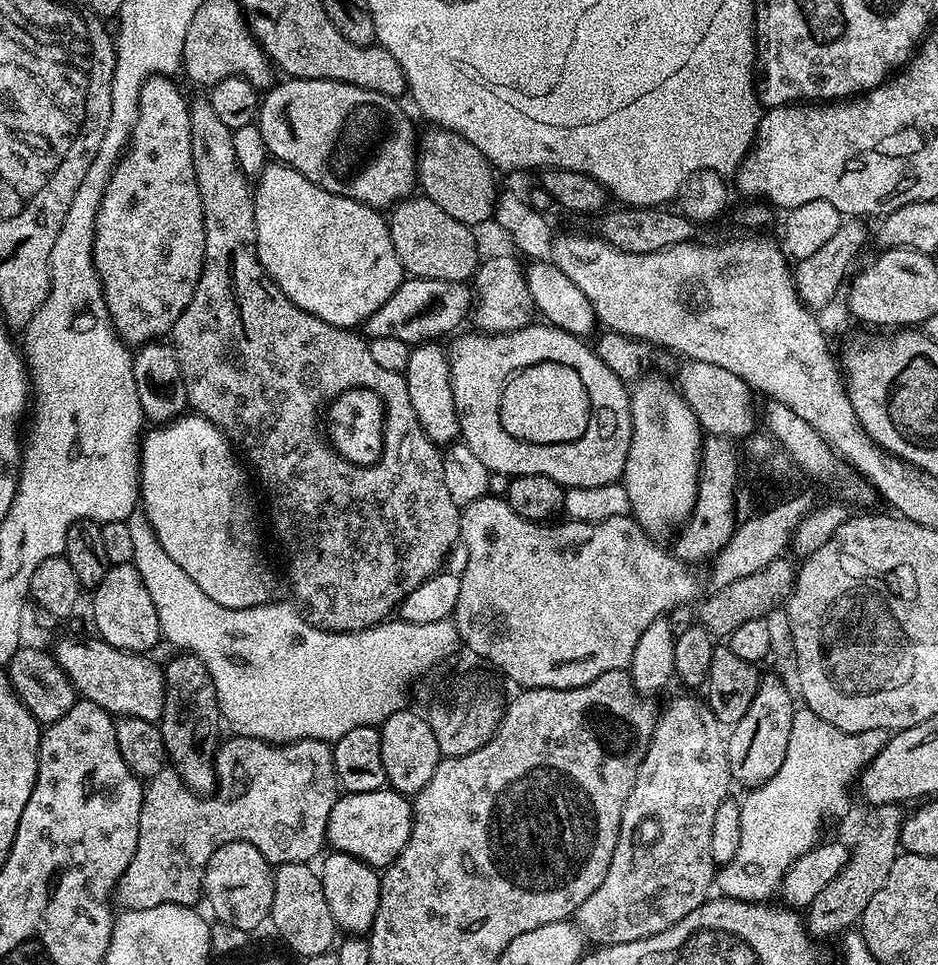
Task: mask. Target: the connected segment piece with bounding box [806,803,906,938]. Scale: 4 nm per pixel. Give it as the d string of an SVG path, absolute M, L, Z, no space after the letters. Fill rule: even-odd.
M894 803L867 809L868 813L856 832L856 841L851 841L846 866L806 909L806 927L813 937L839 937L849 931L859 921L866 906L870 906L870 898L882 890L882 882L886 882L886 874L890 874L890 866L901 851L900 828L906 812L900 808L903 807L899 803Z

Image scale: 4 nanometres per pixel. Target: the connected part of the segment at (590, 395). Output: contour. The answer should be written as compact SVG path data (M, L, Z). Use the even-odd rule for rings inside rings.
M533 322L525 328L513 332L487 333L471 330L465 336L457 335L451 345L447 345L448 365L450 366L450 382L454 390L454 406L458 410L460 435L462 443L474 450L474 455L482 461L482 466L488 468L489 473L496 472L503 478L513 476L545 476L558 482L565 489L580 487L598 487L617 482L623 477L626 466L626 454L630 450L632 437L632 419L630 418L630 395L625 381L618 379L614 370L606 366L597 358L595 351L588 348L583 339L571 336L566 330L553 328L547 322ZM538 362L555 362L561 366L570 366L576 373L579 387L588 403L588 417L586 430L574 442L526 442L522 438L514 438L514 434L506 431L500 421L500 407L502 406L502 390L506 382L516 372L524 368L538 366Z

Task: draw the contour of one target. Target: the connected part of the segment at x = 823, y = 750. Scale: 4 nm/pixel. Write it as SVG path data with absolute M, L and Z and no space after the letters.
M803 706L797 707L792 714L792 725L790 726L790 746L786 746L786 759L782 761L782 766L778 769L778 774L774 774L774 778L770 778L765 784L753 787L748 797L743 797L740 809L742 810L742 843L738 846L738 854L734 854L734 858L730 858L730 862L726 862L717 871L714 877L714 884L717 889L721 888L721 893L728 894L731 888L744 888L747 884L768 884L772 880L772 872L779 873L781 870L787 869L792 863L794 854L801 852L809 852L811 848L815 848L821 839L820 827L824 824L827 816L832 816L839 810L840 804L844 804L848 800L848 787L853 787L854 781L863 772L864 768L878 754L878 750L882 750L882 746L886 746L890 732L889 729L882 730L866 730L865 732L847 732L846 730L838 730L838 726L830 726L830 722L826 722L822 718L818 718L818 714L814 714L810 709Z

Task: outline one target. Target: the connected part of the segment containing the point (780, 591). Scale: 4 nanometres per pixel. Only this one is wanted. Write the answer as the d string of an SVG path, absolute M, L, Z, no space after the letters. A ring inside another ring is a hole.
M781 558L770 562L758 574L750 574L750 578L738 578L726 586L709 591L708 600L701 599L698 604L698 624L711 632L713 637L726 638L742 622L750 622L767 617L768 611L775 604L783 605L787 601L788 595L792 592L792 587L796 581L797 565L791 564L788 558Z

